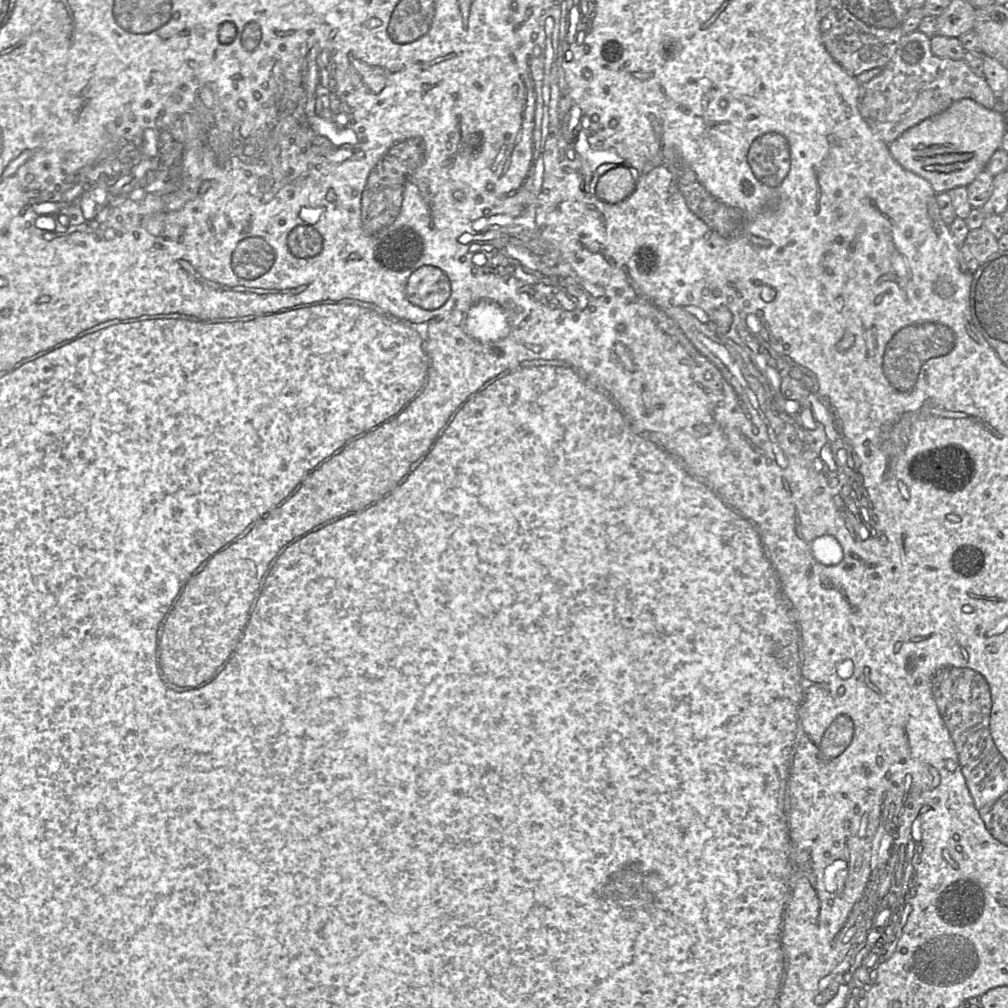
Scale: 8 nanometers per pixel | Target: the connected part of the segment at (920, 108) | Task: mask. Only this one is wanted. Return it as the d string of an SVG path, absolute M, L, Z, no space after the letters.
M917 29L903 35L894 55L879 75L861 84L858 107L870 128L889 144L907 129L929 117L940 114L952 103L963 98L970 98L984 107L998 112L1001 108L983 75L974 73L963 59L954 60L935 56L931 50L931 38Z

